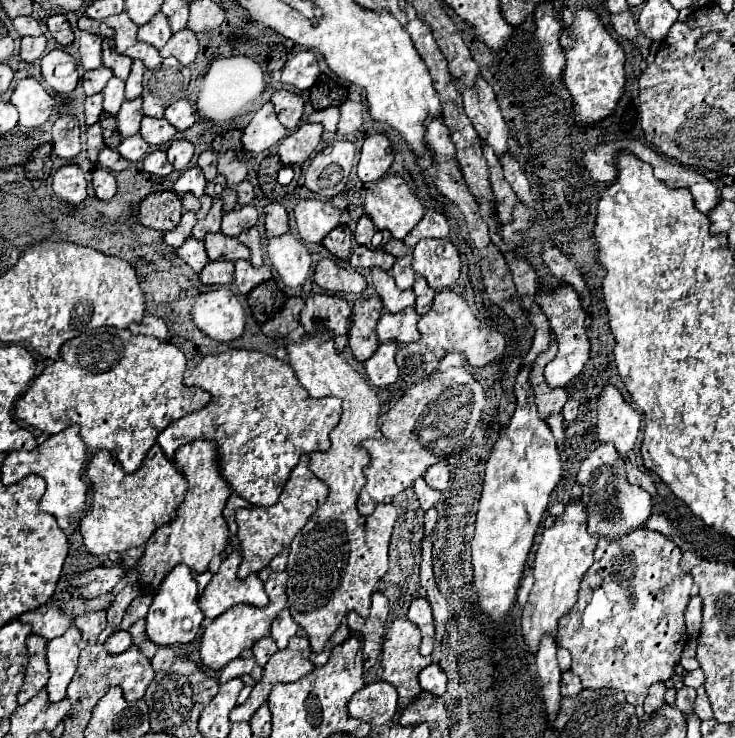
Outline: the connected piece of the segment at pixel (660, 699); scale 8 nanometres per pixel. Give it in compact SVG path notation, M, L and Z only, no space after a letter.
M658 682L656 686L650 688L648 698L646 698L646 702L644 702L644 712L646 712L646 714L654 714L654 712L664 704L664 692L666 692L666 688L664 688L662 682Z

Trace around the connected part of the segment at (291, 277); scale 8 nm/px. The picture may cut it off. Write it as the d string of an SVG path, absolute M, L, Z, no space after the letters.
M282 234L270 238L268 258L286 286L300 286L310 272L310 252L294 234Z

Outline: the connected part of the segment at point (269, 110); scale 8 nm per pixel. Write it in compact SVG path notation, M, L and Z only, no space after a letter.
M266 102L244 128L242 144L250 152L264 152L276 146L284 136L286 136L286 128L280 124L274 106Z

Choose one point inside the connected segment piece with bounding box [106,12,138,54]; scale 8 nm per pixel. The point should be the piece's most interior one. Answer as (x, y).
(125, 36)

